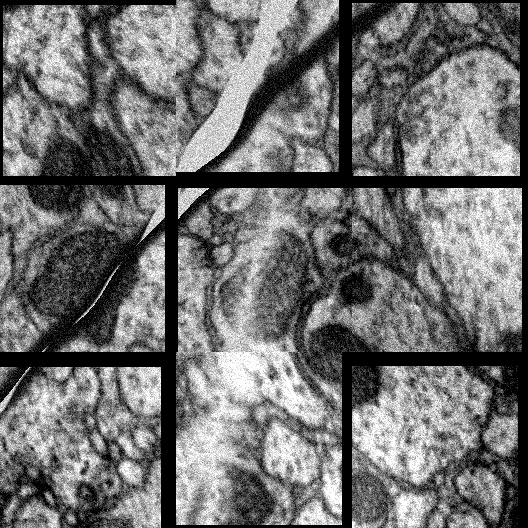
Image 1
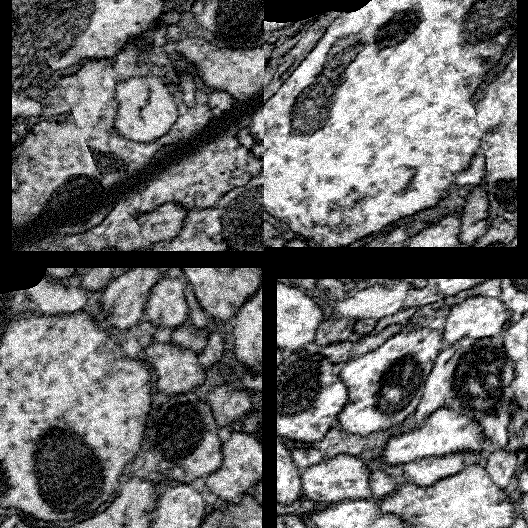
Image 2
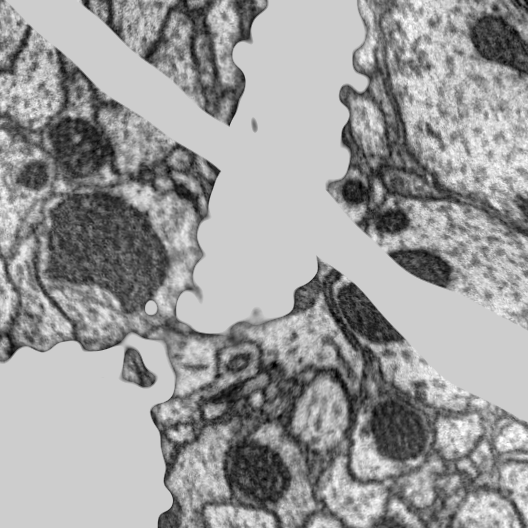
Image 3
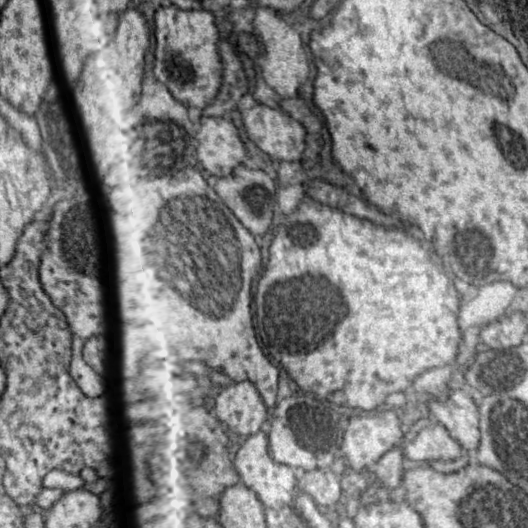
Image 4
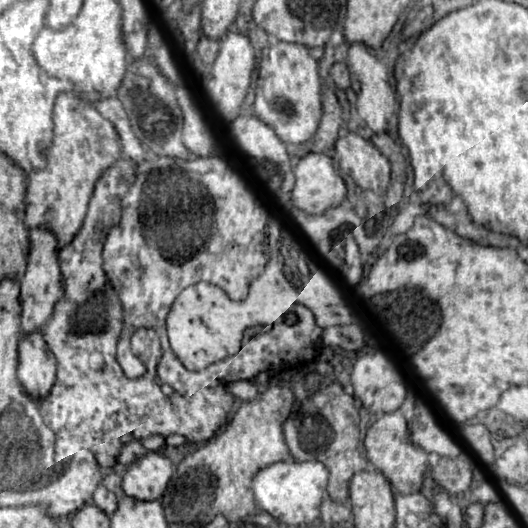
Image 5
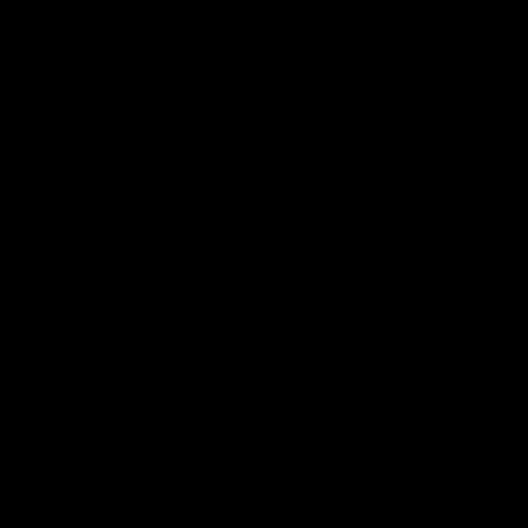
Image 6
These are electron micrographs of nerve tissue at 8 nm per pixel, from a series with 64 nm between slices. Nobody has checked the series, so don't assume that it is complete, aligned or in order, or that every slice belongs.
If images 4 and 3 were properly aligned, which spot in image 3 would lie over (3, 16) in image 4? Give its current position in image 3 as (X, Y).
(17, 64)

